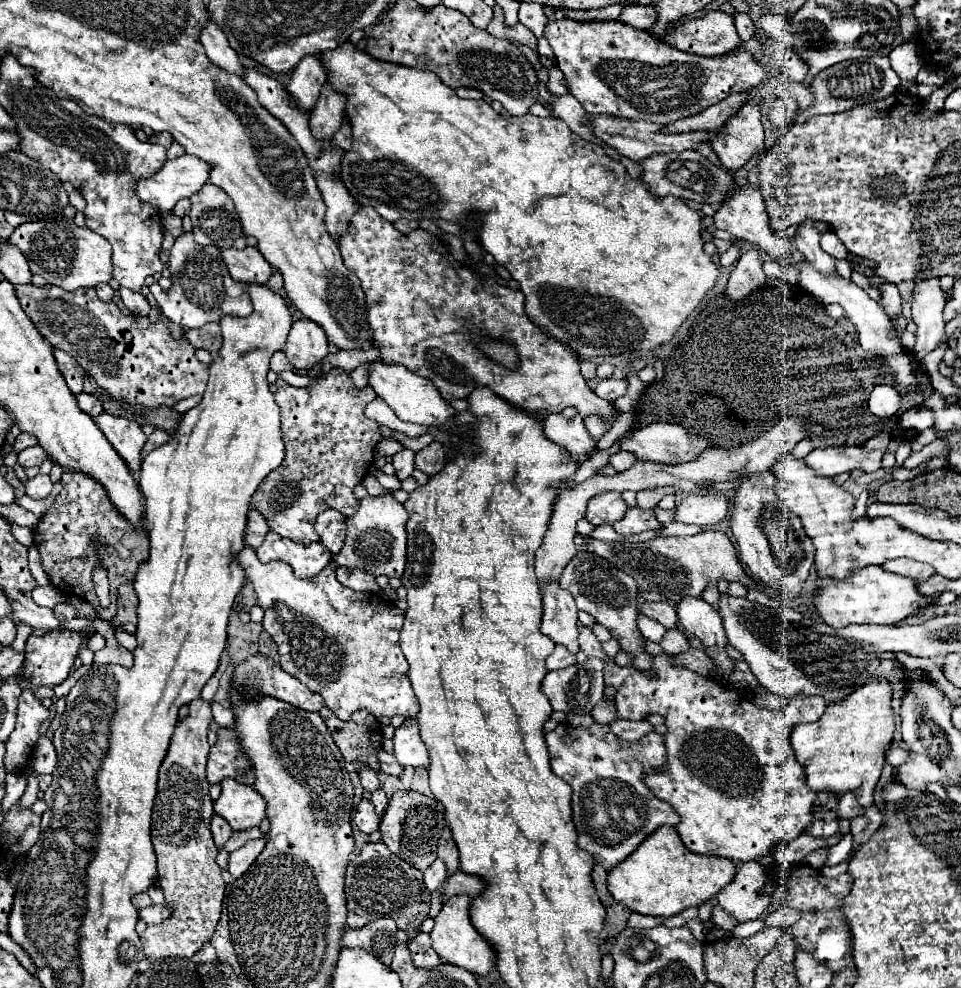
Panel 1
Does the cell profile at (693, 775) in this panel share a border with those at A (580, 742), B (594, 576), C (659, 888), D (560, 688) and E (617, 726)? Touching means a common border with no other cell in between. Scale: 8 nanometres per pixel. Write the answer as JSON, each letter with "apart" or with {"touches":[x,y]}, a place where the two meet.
{"A":{"touches":[652,791]},"B":{"touches":[643,670]},"C":{"touches":[698,853]},"D":{"touches":[603,668]},"E":{"touches":[632,719]}}

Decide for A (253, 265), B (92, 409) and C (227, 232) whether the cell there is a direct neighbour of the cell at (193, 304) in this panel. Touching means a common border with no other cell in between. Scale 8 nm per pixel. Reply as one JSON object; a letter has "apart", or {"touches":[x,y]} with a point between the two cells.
{"A":{"touches":[228,270]},"B":"apart","C":{"touches":[203,244]}}

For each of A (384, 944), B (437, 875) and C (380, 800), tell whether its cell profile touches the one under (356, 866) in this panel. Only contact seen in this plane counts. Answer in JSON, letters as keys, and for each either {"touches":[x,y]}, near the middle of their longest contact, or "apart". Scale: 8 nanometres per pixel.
{"A":{"touches":[373,920]},"B":{"touches":[423,884]},"C":"apart"}

